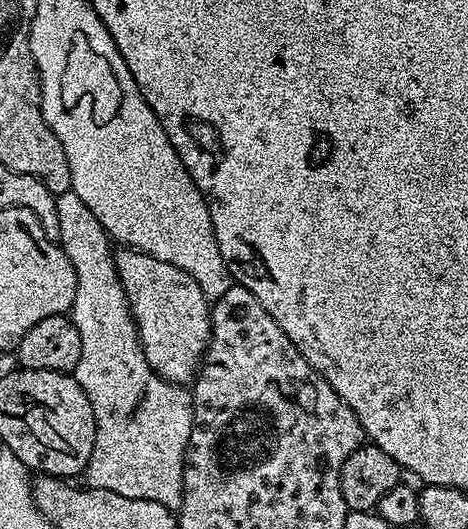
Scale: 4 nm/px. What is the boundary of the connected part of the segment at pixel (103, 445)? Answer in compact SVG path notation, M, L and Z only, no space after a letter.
M71 189L64 194L56 194L55 203L57 221L61 224L58 243L65 256L69 256L69 264L73 264L73 272L77 276L77 292L73 296L69 317L81 336L81 360L77 360L73 376L81 384L95 417L95 439L85 471L86 485L105 492L117 492L119 498L129 496L137 500L153 500L157 504L165 504L165 508L172 512L178 511L183 499L183 465L187 459L187 445L195 427L191 395L182 385L165 381L149 364L139 342L139 330L131 317L127 293L115 270L116 253L111 250L112 239L108 238L105 228L101 228L97 216L93 216L81 196Z

